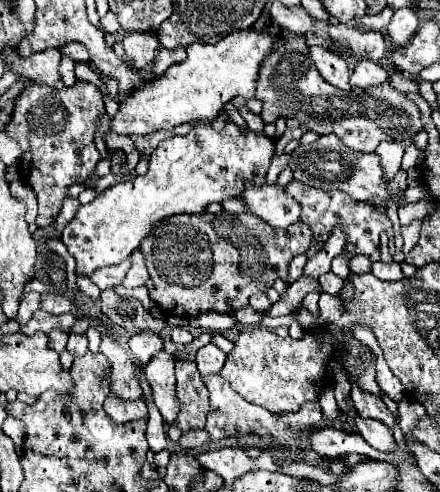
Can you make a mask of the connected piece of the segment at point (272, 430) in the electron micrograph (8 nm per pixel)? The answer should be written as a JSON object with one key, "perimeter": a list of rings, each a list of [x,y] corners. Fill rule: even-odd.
{"perimeter":[[[209,374],[209,376],[201,376],[201,380],[205,382],[209,394],[211,394],[211,410],[207,416],[207,432],[211,436],[211,440],[223,440],[223,438],[231,438],[231,434],[235,436],[243,436],[243,434],[259,434],[259,436],[269,436],[275,444],[281,444],[283,450],[277,450],[277,464],[289,464],[291,460],[295,460],[297,454],[303,452],[303,448],[299,446],[301,434],[303,430],[313,430],[313,426],[321,426],[321,404],[319,402],[307,402],[299,412],[295,414],[271,414],[269,410],[255,406],[247,400],[243,400],[231,386],[229,382],[225,382],[223,376],[219,374]]]}

